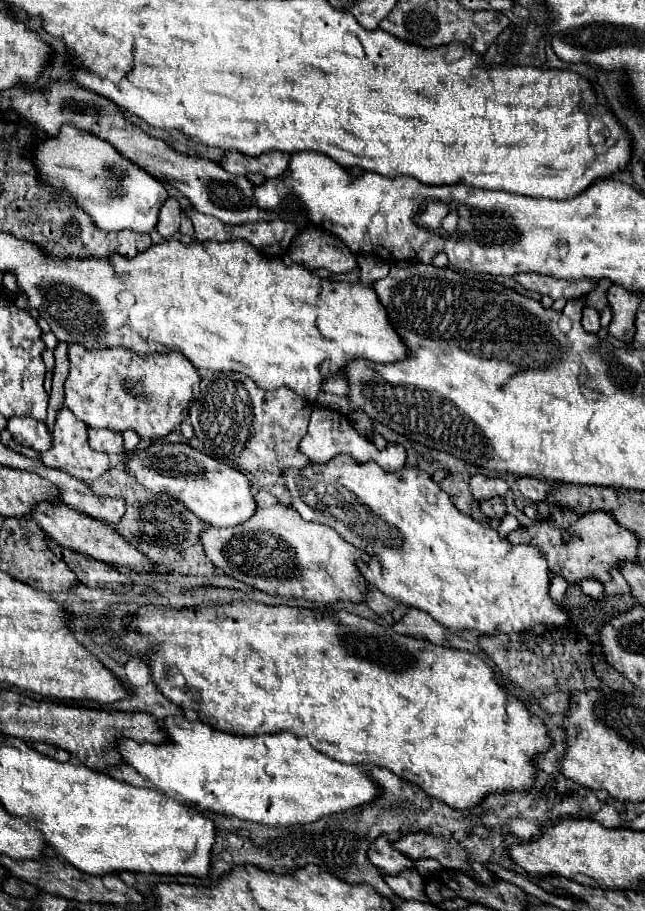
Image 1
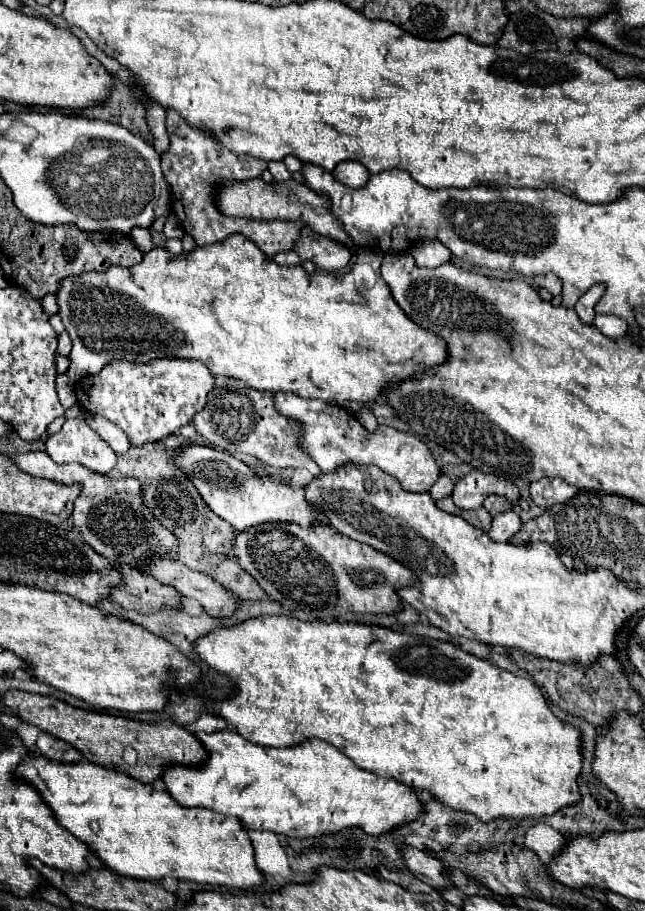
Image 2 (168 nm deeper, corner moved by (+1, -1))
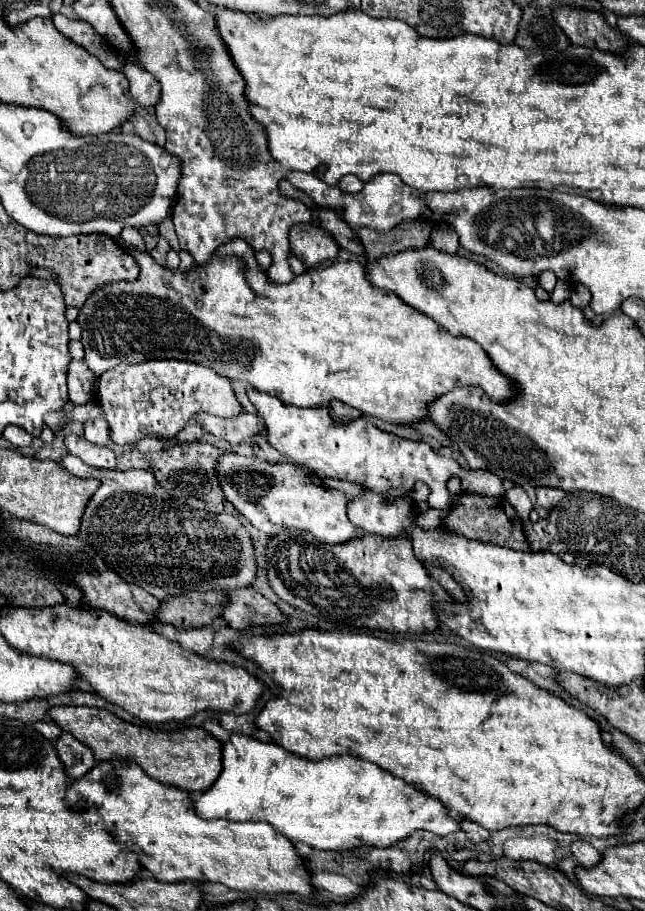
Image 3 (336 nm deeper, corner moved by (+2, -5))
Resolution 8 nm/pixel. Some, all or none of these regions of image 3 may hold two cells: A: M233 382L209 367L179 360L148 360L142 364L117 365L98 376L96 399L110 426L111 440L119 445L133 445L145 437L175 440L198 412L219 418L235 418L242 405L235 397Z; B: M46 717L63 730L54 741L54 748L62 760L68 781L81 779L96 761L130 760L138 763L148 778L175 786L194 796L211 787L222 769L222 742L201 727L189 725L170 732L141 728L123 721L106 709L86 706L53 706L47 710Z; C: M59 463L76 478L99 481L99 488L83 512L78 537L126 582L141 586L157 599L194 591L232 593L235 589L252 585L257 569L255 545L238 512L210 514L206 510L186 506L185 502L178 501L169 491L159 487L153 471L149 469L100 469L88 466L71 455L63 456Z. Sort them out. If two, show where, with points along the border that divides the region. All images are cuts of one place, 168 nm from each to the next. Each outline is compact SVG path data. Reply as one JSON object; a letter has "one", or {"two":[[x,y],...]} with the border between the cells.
{"A":"one","B":{"two":[[63,732],[71,733],[86,745],[92,751],[95,761]]},"C":"one"}

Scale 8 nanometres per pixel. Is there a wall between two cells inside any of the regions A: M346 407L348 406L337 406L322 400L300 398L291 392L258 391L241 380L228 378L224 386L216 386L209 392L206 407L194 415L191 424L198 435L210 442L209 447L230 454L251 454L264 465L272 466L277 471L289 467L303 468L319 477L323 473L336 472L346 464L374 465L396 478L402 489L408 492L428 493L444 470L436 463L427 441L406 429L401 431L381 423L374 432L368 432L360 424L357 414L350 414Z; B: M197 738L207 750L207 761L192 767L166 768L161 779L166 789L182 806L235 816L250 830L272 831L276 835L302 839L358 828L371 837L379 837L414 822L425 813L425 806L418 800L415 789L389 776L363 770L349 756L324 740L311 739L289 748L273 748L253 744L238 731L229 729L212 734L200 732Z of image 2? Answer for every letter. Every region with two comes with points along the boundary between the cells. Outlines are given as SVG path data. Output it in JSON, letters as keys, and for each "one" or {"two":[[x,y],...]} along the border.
{"A":{"two":[[273,393],[275,409],[298,423],[299,446],[322,473]]},"B":"one"}

